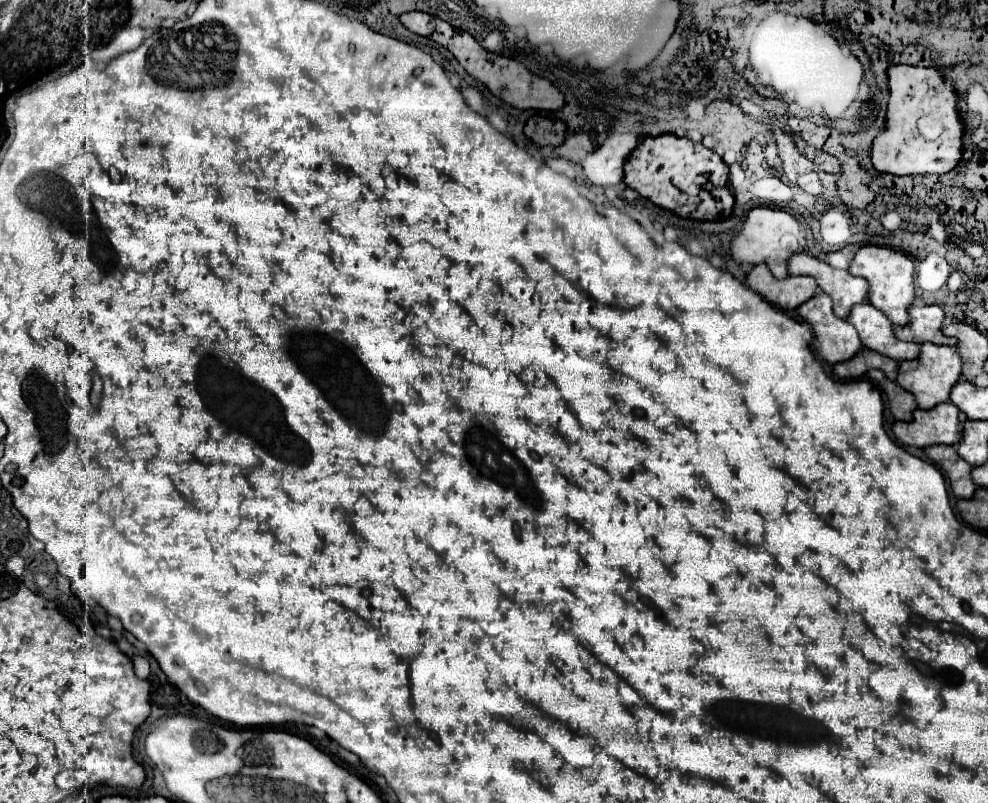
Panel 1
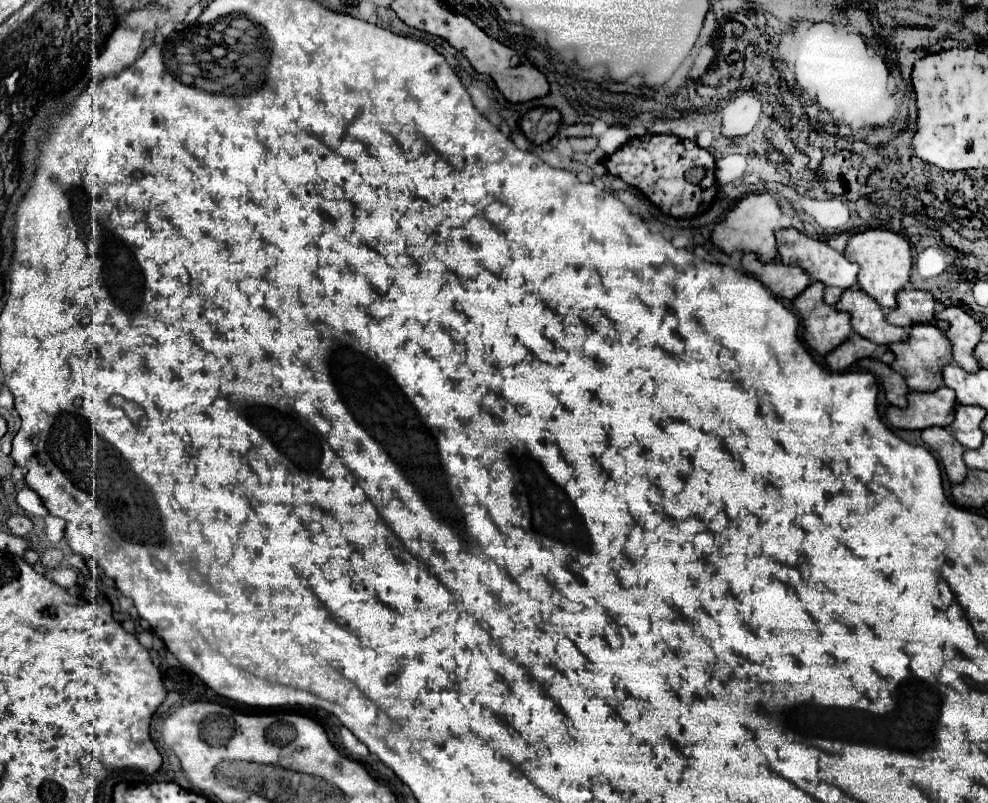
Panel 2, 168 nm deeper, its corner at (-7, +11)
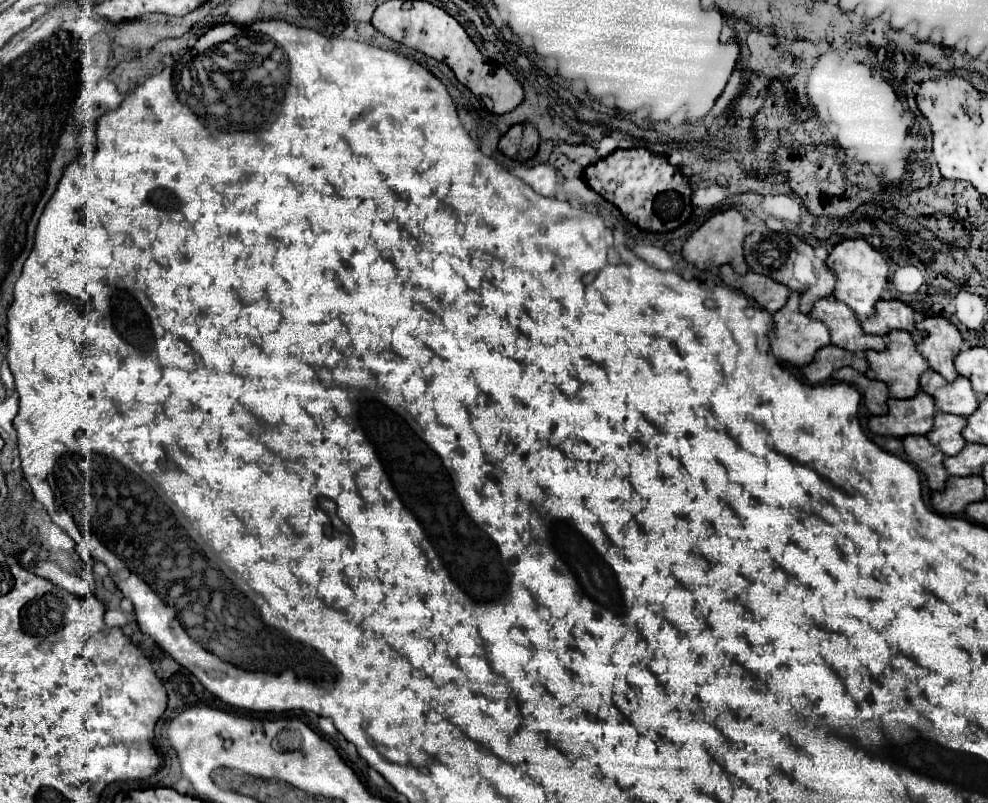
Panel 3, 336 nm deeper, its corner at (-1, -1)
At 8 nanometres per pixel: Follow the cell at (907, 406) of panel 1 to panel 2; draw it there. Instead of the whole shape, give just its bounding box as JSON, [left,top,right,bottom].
[859,358,909,408]

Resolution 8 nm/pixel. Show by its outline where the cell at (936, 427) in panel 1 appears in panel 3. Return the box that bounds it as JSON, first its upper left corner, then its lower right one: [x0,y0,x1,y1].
[869,392,935,438]

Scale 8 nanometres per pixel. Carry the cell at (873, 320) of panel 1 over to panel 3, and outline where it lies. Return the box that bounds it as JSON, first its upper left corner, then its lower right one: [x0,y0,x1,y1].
[811,298,887,352]

